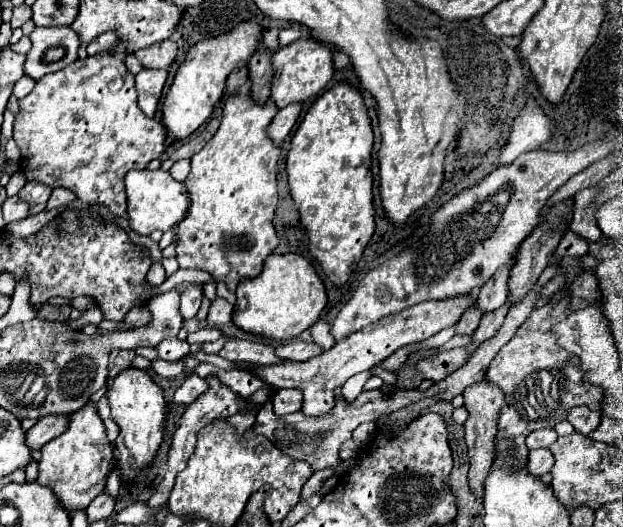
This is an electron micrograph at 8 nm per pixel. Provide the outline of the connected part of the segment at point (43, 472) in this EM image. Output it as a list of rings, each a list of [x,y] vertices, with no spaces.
[[[89,401],[79,411],[69,415],[69,425],[65,433],[43,445],[37,481],[53,489],[65,509],[69,511],[85,509],[105,489],[105,481],[113,465],[115,465],[113,445],[107,439],[105,425],[97,413],[97,405]]]

